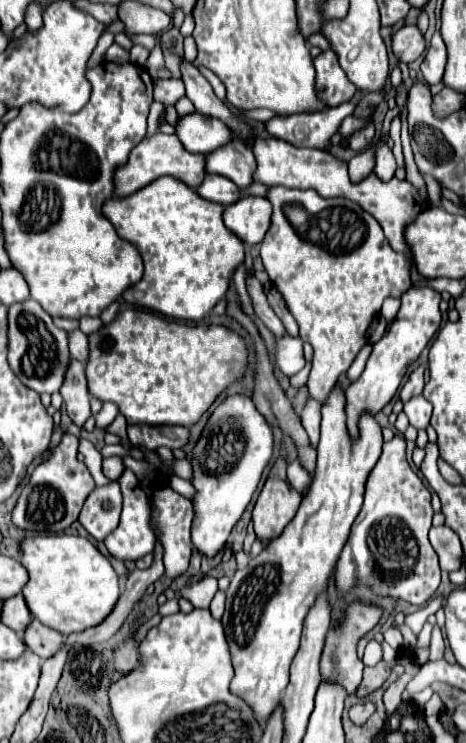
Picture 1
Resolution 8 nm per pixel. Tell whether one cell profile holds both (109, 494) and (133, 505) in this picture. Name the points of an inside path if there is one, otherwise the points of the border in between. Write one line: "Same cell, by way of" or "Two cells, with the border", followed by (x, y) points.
Two cells, with the border (103, 541), (118, 527), (120, 522), (123, 509), (123, 495), (121, 494), (120, 484), (117, 481)

